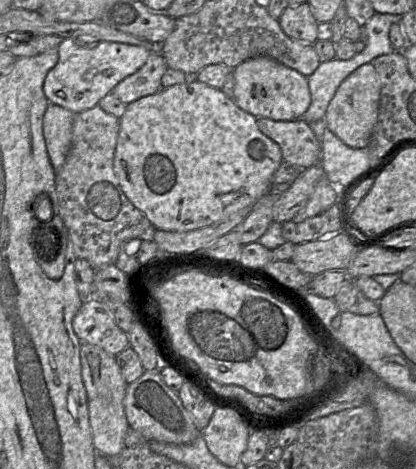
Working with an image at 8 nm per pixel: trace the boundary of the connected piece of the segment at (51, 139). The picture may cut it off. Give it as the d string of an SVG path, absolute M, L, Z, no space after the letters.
M53 103L48 104L43 118L43 135L55 173L65 163L72 145L75 113Z

